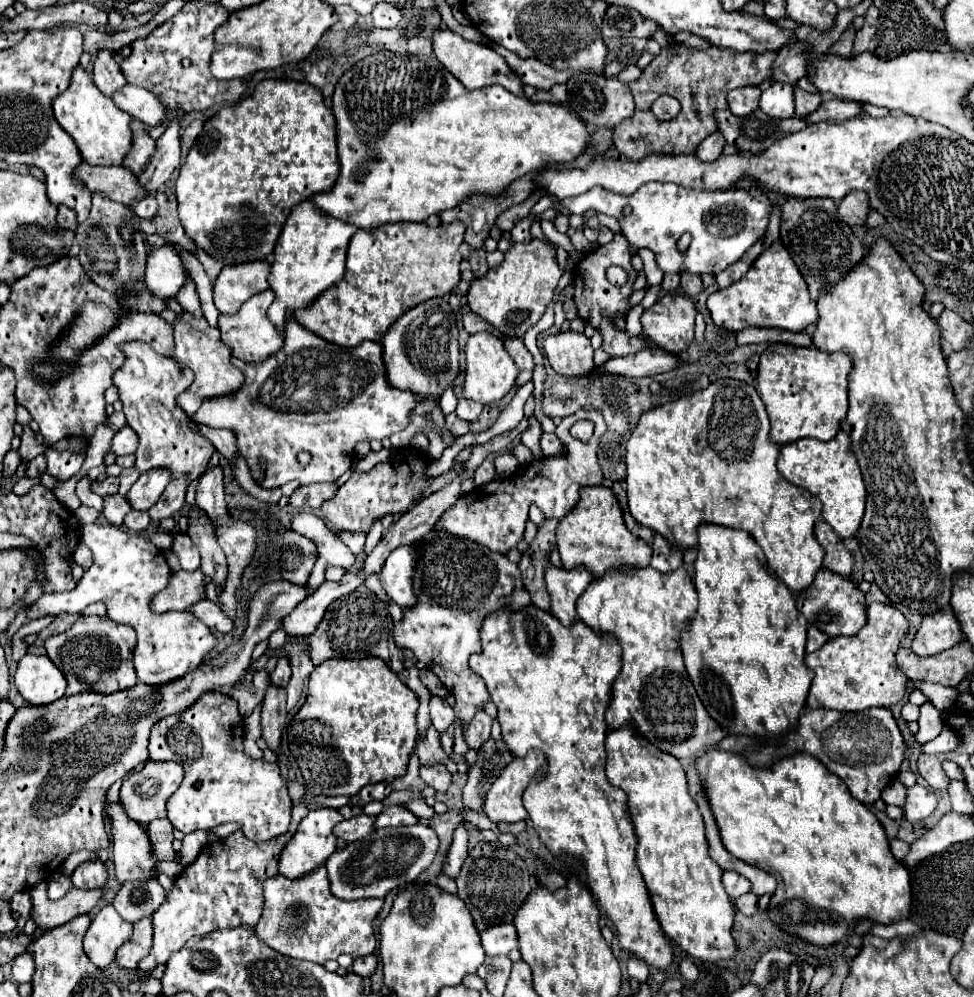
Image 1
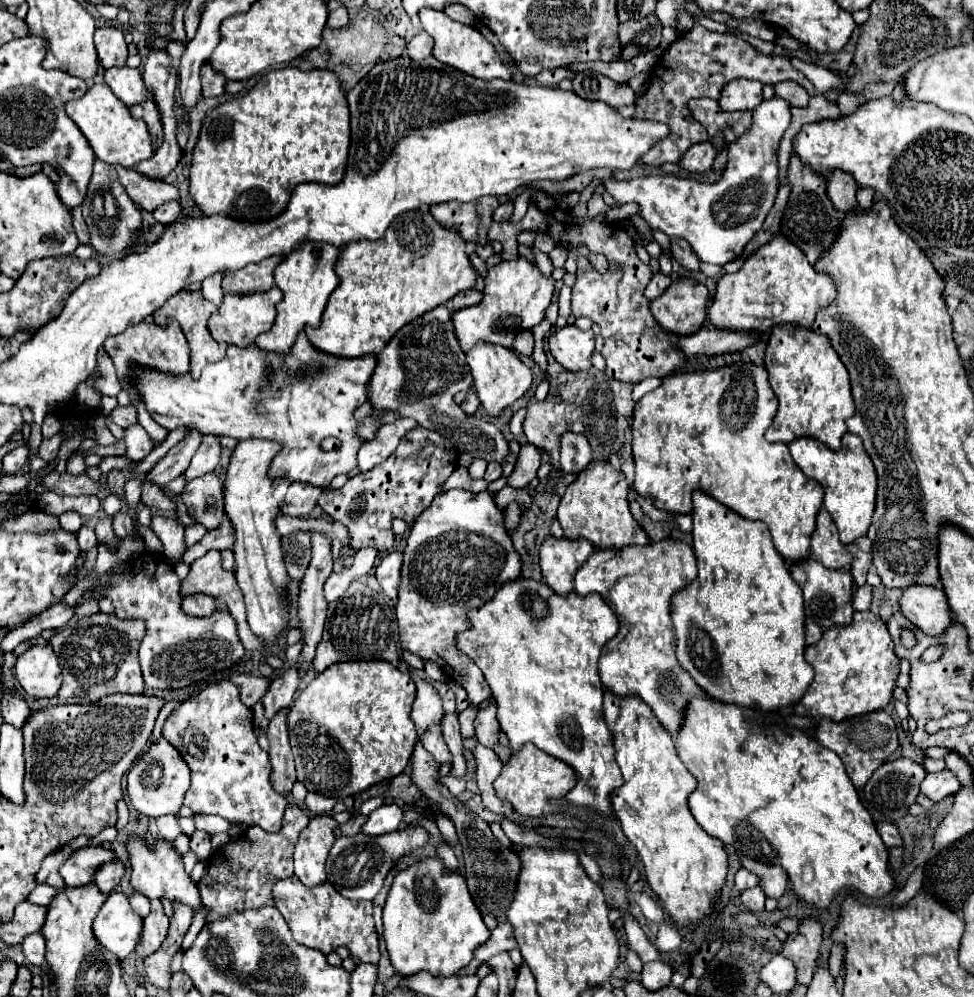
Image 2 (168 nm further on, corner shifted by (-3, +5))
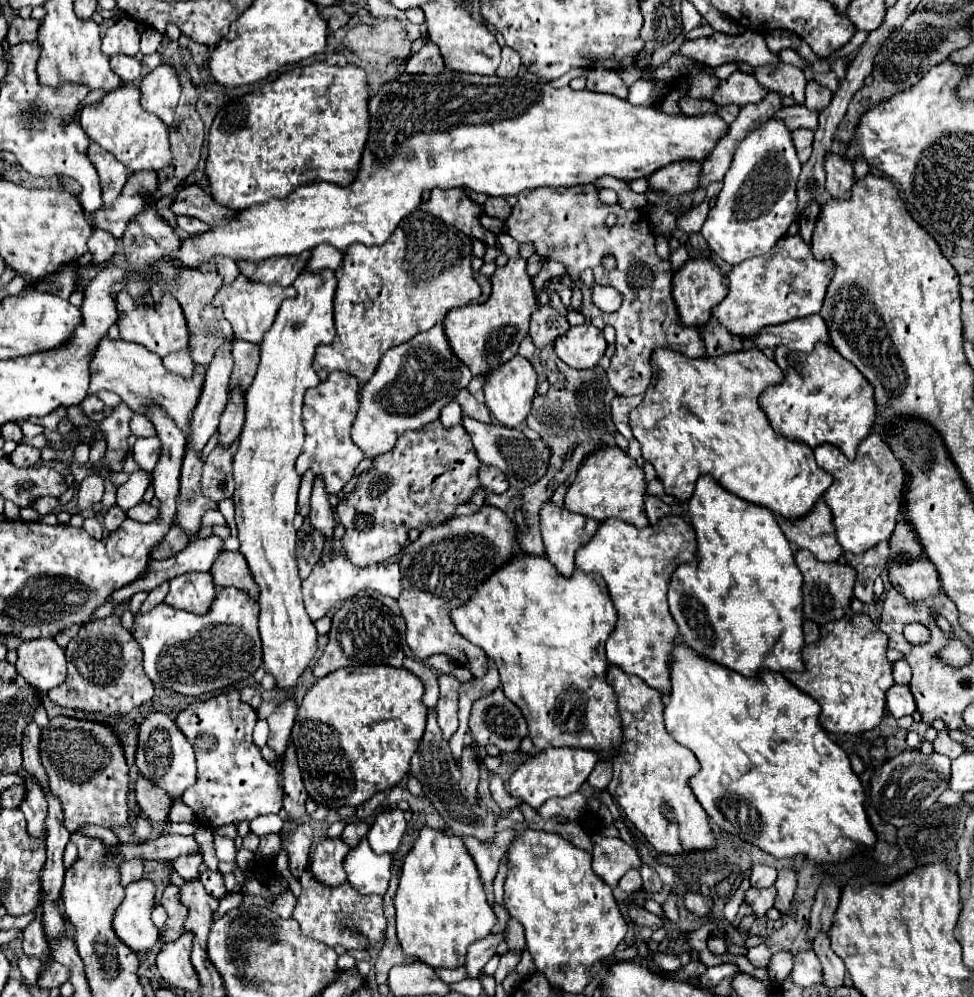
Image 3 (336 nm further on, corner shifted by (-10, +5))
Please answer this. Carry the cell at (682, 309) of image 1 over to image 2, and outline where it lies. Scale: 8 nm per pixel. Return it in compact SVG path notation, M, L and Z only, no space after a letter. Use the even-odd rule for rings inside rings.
M676 280L662 296L650 302L650 312L670 334L690 336L702 328L706 306L706 286L696 286L694 280Z

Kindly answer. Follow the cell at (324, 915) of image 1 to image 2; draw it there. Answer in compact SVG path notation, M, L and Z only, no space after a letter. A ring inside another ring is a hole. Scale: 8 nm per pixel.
M296 876L278 880L272 888L274 906L284 916L294 940L302 946L320 950L322 954L330 954L340 946L346 946L354 960L372 962L380 960L378 952L378 936L372 922L372 902L370 900L348 900L340 896L332 884L322 882L320 886L308 888L300 884Z

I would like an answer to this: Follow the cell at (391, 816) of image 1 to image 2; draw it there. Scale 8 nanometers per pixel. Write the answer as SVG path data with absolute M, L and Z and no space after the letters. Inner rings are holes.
M384 804L370 814L362 832L370 834L370 836L380 836L380 834L386 834L386 832L394 832L394 830L400 828L402 816L404 816L404 810L398 804Z

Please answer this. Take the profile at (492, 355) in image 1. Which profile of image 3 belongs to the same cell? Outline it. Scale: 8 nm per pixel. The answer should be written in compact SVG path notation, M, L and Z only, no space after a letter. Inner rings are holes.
M517 354L515 358L511 358L511 362L503 364L499 370L493 370L487 374L485 404L499 424L503 424L507 428L517 428L529 416L535 392L537 392L537 374L535 374L531 362Z

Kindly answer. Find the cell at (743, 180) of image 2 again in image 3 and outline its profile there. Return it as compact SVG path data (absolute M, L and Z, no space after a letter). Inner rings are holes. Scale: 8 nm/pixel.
M771 118L751 132L737 146L733 164L717 196L717 204L709 210L709 216L701 228L701 234L711 250L731 266L753 256L769 254L799 216L795 192L799 174L801 162L791 142L791 132L781 120Z

